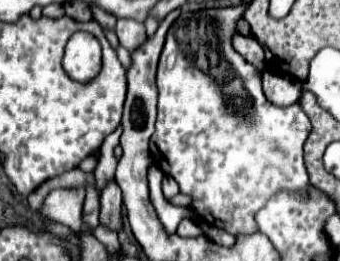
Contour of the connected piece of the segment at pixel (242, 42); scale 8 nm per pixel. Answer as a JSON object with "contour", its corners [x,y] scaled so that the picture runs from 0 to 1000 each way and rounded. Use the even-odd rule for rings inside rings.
{"contour":[[[703,126],[685,134],[685,188],[697,203],[709,203],[732,241],[744,241],[756,264],[779,264],[779,234],[774,234],[774,180],[744,149],[744,142],[715,142]]]}

